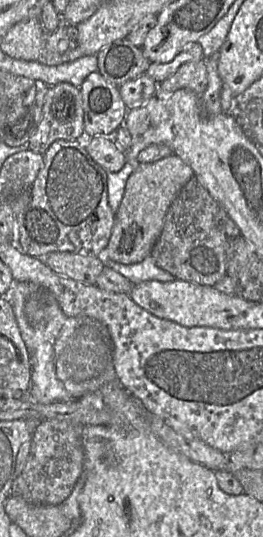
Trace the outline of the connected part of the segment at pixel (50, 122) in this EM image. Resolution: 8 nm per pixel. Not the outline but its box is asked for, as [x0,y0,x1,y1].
[27,82,84,156]

